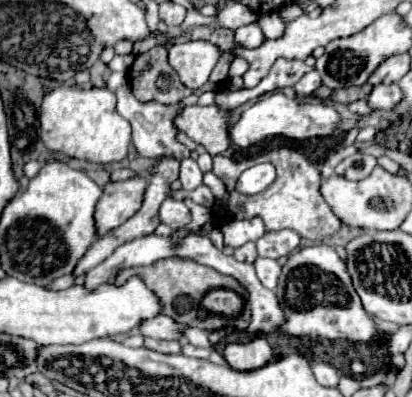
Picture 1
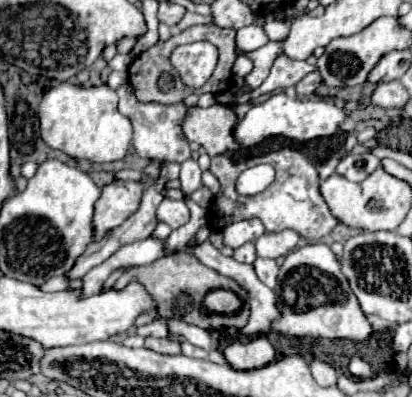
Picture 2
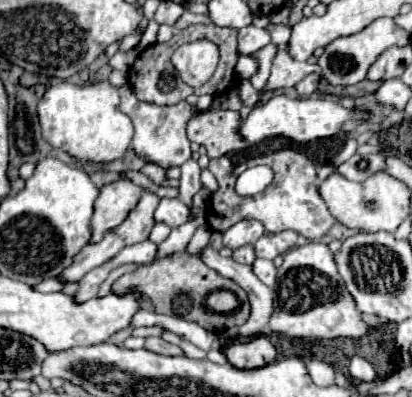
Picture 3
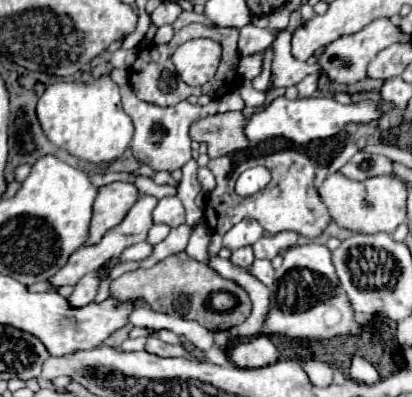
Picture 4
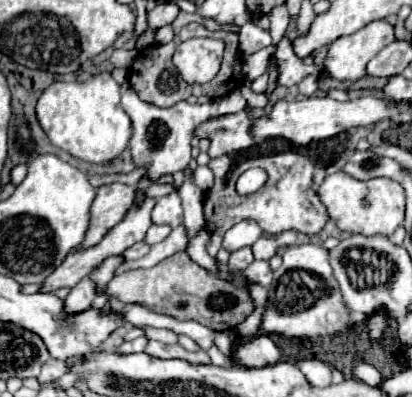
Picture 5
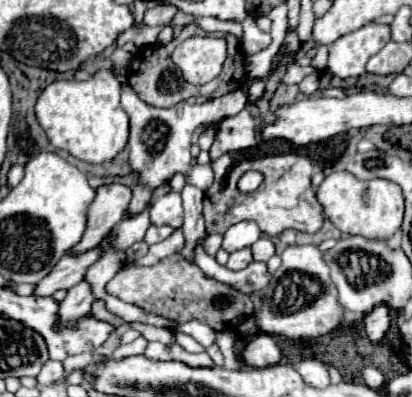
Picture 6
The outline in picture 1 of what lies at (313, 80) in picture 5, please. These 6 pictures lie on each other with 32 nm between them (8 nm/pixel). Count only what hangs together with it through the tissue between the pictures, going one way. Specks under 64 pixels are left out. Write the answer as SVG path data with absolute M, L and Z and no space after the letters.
M312 70L312 72L304 74L302 80L300 80L294 88L296 88L296 94L298 94L300 98L308 98L308 96L312 96L312 92L314 92L320 84L322 84L322 82L320 82L320 74L318 74L316 70Z

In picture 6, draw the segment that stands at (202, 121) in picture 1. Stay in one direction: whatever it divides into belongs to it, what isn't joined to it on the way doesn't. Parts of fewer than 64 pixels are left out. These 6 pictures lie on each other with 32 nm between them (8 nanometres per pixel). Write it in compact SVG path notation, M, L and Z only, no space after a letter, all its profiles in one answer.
M248 110L238 112L232 118L218 122L218 136L210 148L210 158L216 160L226 152L246 150L258 144L260 126Z

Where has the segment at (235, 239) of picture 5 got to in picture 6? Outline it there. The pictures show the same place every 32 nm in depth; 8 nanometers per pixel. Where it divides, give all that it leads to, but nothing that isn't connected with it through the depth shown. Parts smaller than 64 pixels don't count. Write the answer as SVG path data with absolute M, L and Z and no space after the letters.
M238 222L238 224L230 226L224 232L222 248L226 252L236 252L236 250L252 246L260 236L262 236L262 232L260 232L260 228L258 228L256 222Z

